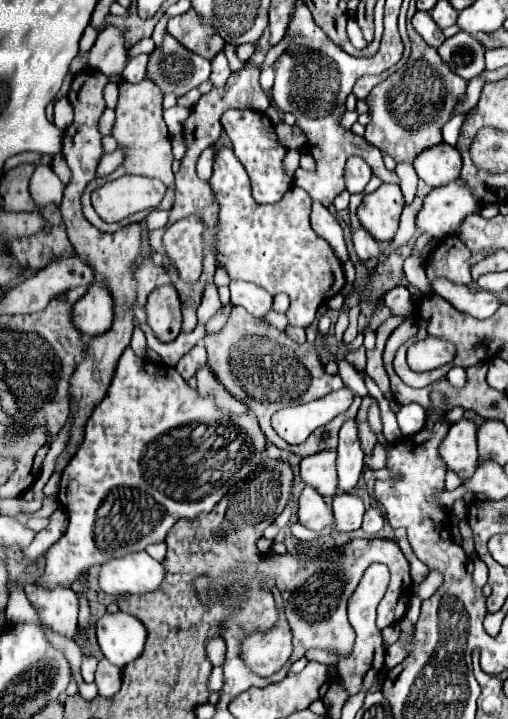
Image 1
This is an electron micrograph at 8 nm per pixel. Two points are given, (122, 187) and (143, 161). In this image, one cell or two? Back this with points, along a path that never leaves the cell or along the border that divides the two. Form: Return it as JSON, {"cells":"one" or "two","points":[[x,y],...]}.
{"cells":"two","points":[[106,183],[128,175],[146,176],[147,178],[161,180],[163,184],[168,186],[168,190],[157,208]]}

